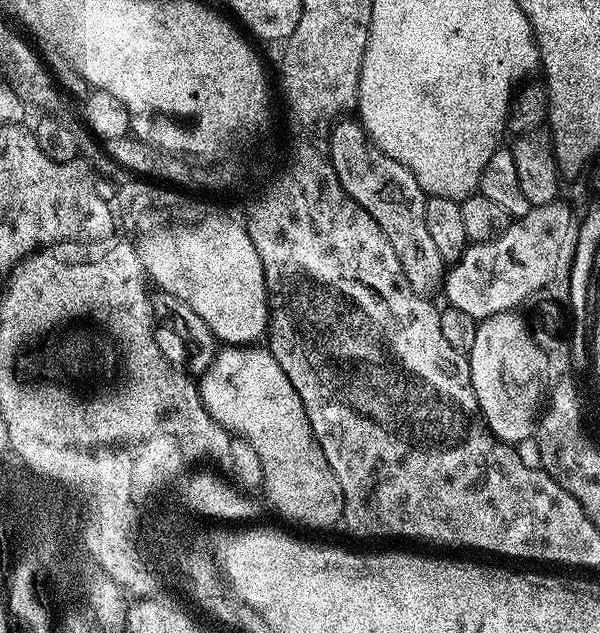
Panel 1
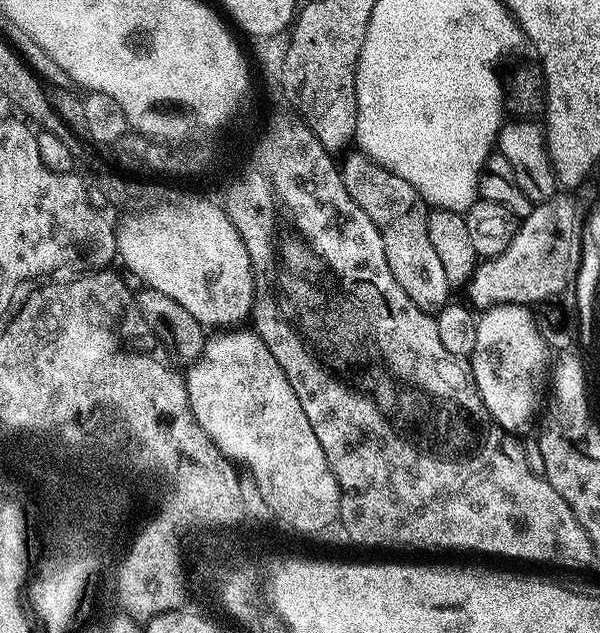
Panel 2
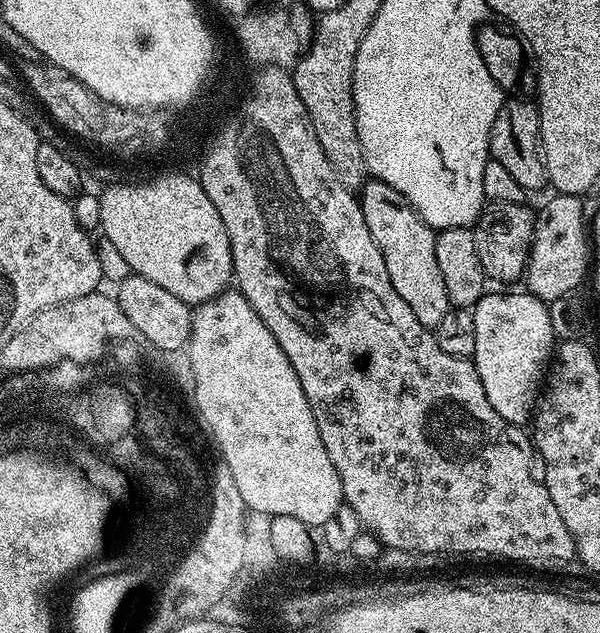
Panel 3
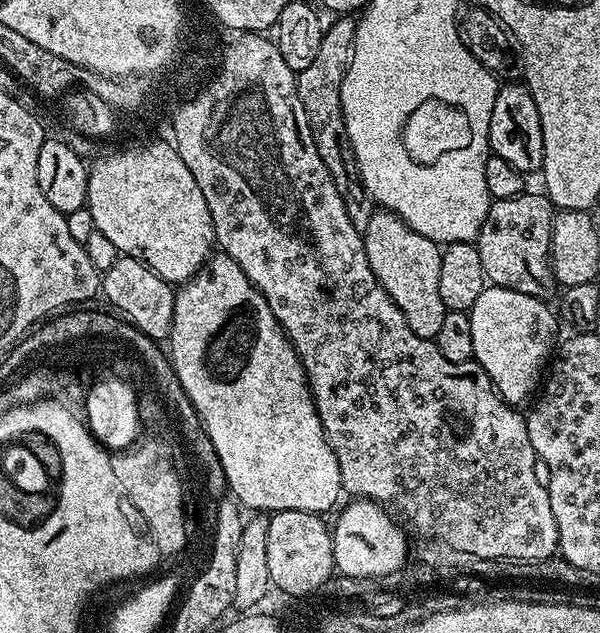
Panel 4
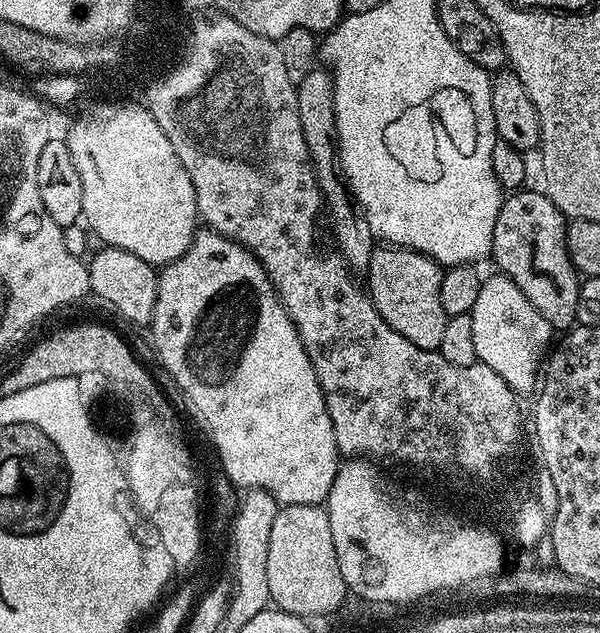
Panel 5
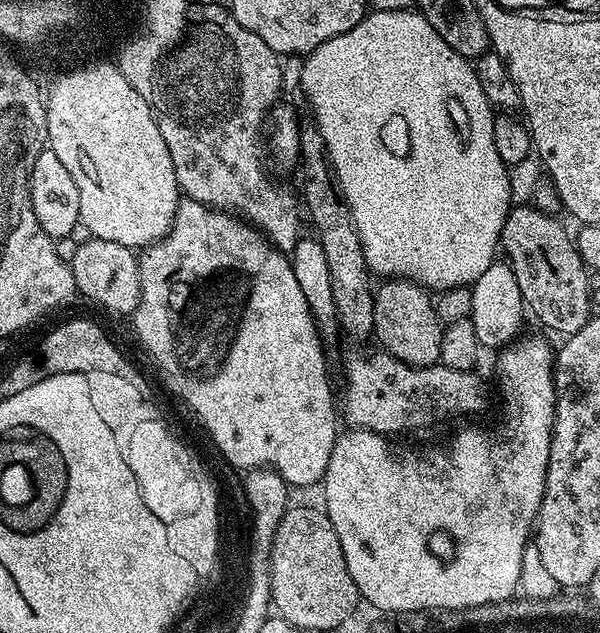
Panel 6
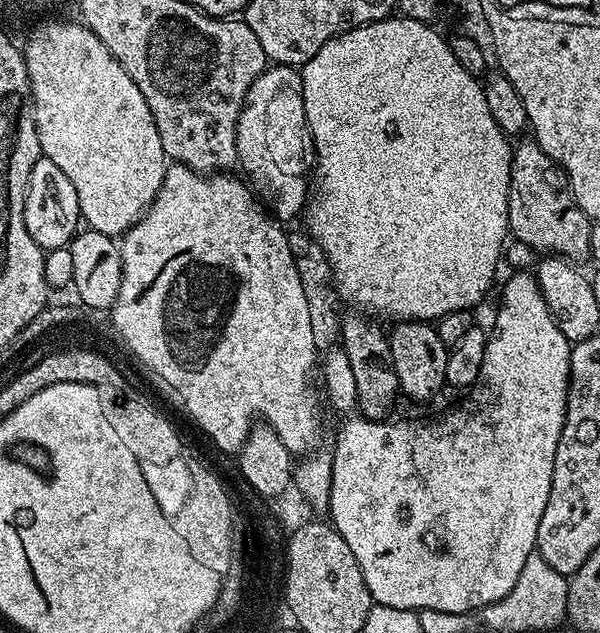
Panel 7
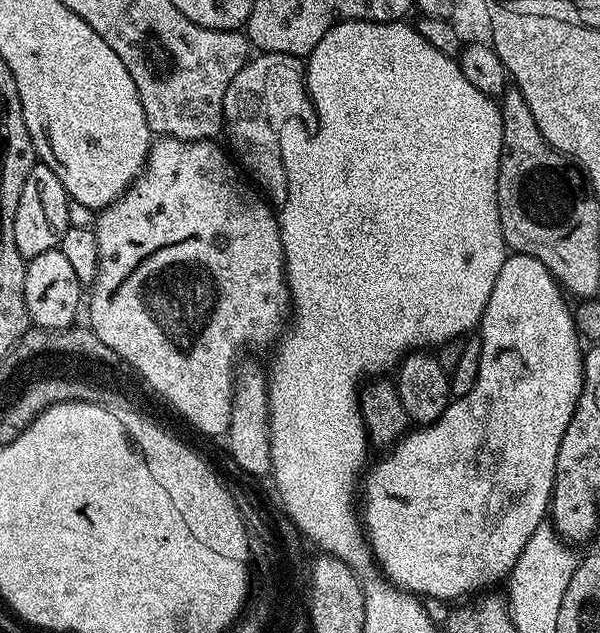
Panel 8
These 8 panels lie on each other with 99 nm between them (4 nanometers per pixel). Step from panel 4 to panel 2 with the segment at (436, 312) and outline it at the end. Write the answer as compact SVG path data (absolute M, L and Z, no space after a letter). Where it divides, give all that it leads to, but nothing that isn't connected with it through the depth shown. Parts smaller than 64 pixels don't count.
M359 150L353 152L353 156L348 157L344 164L342 162L340 168L340 177L346 190L352 195L354 202L358 202L358 206L362 206L362 210L366 210L370 222L374 222L374 226L378 226L378 234L382 234L382 242L386 250L386 262L390 262L390 274L394 274L394 278L398 278L398 286L402 286L402 290L406 290L406 294L419 308L429 314L435 313L449 303L450 285L446 278L446 270L442 270L442 261L439 260L438 254L430 242L429 205L424 203L418 190L414 190L414 186L410 186L410 182L406 182L406 178L398 178L398 174L394 174L388 168L383 168Z

